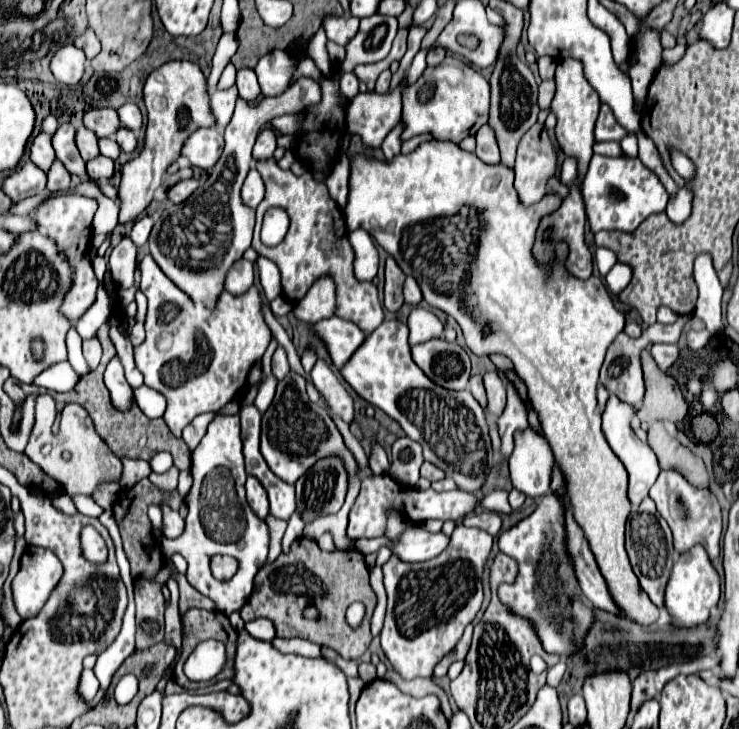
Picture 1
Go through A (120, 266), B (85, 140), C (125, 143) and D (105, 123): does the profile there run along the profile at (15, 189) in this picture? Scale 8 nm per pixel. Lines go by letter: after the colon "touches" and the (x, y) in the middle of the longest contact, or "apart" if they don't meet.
A: apart
B: apart
C: apart
D: apart

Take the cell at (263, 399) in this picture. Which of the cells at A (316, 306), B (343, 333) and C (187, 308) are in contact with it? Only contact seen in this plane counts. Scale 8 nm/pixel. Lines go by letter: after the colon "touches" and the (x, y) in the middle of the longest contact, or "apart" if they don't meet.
A: apart
B: apart
C: touches (266, 348)

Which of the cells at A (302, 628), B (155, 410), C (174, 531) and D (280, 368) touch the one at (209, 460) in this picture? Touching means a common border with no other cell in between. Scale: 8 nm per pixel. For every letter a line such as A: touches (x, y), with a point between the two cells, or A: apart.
A: touches (253, 583)
B: apart
C: touches (177, 536)
D: apart

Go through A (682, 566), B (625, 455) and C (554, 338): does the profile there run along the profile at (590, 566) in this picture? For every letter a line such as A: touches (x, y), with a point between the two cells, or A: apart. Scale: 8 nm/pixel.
A: apart
B: apart
C: touches (595, 559)

